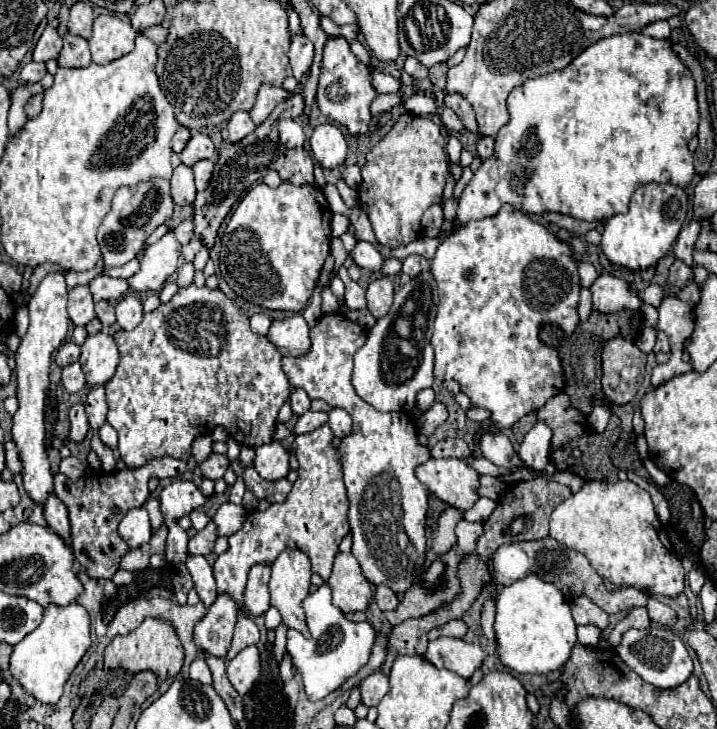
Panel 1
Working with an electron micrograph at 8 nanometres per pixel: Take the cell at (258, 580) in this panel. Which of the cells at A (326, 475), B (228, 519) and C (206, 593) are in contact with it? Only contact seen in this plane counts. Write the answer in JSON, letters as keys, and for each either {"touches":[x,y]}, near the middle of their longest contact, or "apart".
{"A":{"touches":[247,579]},"B":"apart","C":"apart"}

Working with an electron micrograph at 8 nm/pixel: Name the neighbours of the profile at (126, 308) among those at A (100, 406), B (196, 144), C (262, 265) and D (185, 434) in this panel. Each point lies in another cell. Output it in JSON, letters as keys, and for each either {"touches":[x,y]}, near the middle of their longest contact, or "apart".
{"A":"apart","B":"apart","C":"apart","D":{"touches":[133,327]}}

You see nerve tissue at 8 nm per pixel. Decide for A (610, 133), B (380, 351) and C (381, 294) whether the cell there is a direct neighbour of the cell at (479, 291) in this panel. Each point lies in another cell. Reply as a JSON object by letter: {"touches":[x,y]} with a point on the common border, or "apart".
{"A":{"touches":[498,211]},"B":{"touches":[434,322]},"C":"apart"}

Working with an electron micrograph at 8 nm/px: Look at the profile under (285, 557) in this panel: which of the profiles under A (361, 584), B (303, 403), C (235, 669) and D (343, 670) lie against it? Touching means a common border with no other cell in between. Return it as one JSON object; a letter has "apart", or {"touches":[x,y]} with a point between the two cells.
{"A":"apart","B":"apart","C":"apart","D":{"touches":[305,620]}}

